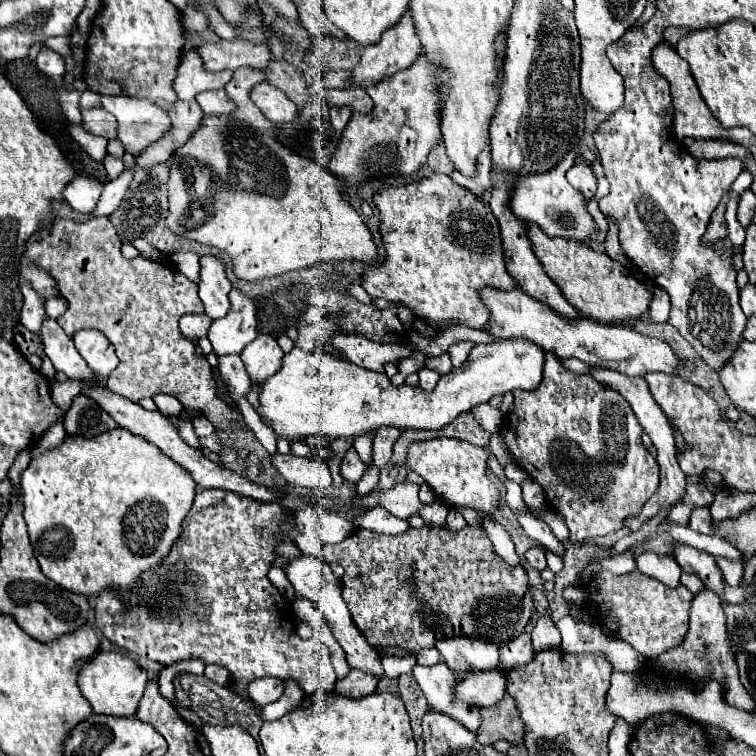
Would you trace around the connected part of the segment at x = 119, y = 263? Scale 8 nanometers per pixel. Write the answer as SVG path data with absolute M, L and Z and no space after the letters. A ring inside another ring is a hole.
M54 218L48 226L40 226L30 240L26 242L28 250L36 246L40 252L34 256L30 252L24 252L24 256L34 262L40 270L46 270L54 280L56 280L56 290L58 296L68 302L66 312L58 318L60 328L72 336L74 332L82 328L96 328L106 334L106 338L114 344L116 356L120 360L120 366L110 374L106 386L120 394L130 398L132 402L138 402L142 398L152 398L158 392L162 394L172 394L176 396L186 410L194 410L196 414L202 414L218 430L250 430L244 424L244 418L236 408L230 408L224 400L216 396L216 380L212 374L210 364L202 354L196 352L194 342L186 340L180 336L178 330L178 320L184 314L194 314L194 312L204 312L202 300L198 298L198 286L190 278L186 278L182 272L178 272L172 266L164 266L160 262L144 260L142 256L134 260L126 260L120 254L120 238L110 226L108 218L92 218L84 224L78 224L74 220L64 220L64 218Z

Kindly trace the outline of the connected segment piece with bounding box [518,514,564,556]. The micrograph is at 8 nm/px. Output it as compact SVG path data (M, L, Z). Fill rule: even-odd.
M520 514L520 516L518 516L518 522L520 522L520 526L524 528L524 532L526 532L530 538L538 540L546 550L550 550L550 552L554 552L554 554L558 554L558 556L564 554L562 544L556 540L556 536L552 534L552 530L550 530L550 526L548 526L546 522L540 522L540 520L536 520L534 516L530 516L530 514Z

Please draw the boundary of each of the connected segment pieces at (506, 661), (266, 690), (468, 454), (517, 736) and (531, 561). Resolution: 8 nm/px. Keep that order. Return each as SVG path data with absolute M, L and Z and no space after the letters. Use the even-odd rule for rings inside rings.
M526 630L522 636L510 640L510 644L500 646L498 670L514 670L514 666L526 664L530 658L534 658L534 650L530 642L530 630Z
M260 678L254 680L248 686L248 694L258 706L264 707L266 704L278 700L284 691L284 682L278 678Z
M434 438L416 442L408 448L406 470L420 474L432 488L436 498L442 500L448 508L472 508L494 518L500 508L502 496L486 476L486 458L488 452L484 448L476 448L470 442L456 438Z
M504 696L504 700L492 708L480 710L482 728L478 730L480 744L494 744L496 740L508 740L510 744L522 744L526 736L526 724L518 714L514 698Z
M530 548L524 558L526 558L528 566L532 566L532 568L536 568L540 572L546 570L546 550L544 548Z

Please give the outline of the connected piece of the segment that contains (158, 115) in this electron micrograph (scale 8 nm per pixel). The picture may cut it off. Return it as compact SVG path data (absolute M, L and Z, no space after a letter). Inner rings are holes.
M100 96L100 102L118 120L118 140L124 152L130 152L134 158L162 138L170 126L168 114L144 98Z

